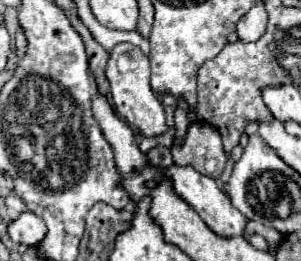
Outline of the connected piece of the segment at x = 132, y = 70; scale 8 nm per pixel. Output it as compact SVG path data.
M118 44L110 52L106 64L106 78L110 82L110 94L114 110L130 126L136 126L142 136L160 136L168 130L164 122L164 108L150 88L150 62L148 56L134 44Z

